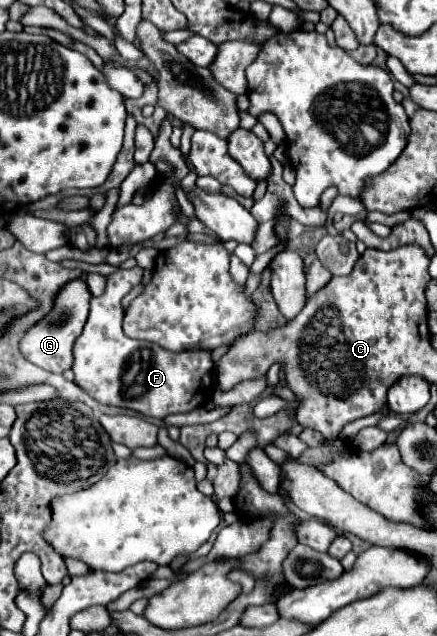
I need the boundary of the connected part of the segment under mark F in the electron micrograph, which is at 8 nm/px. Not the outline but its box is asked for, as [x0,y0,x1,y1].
[74,267,214,419]

